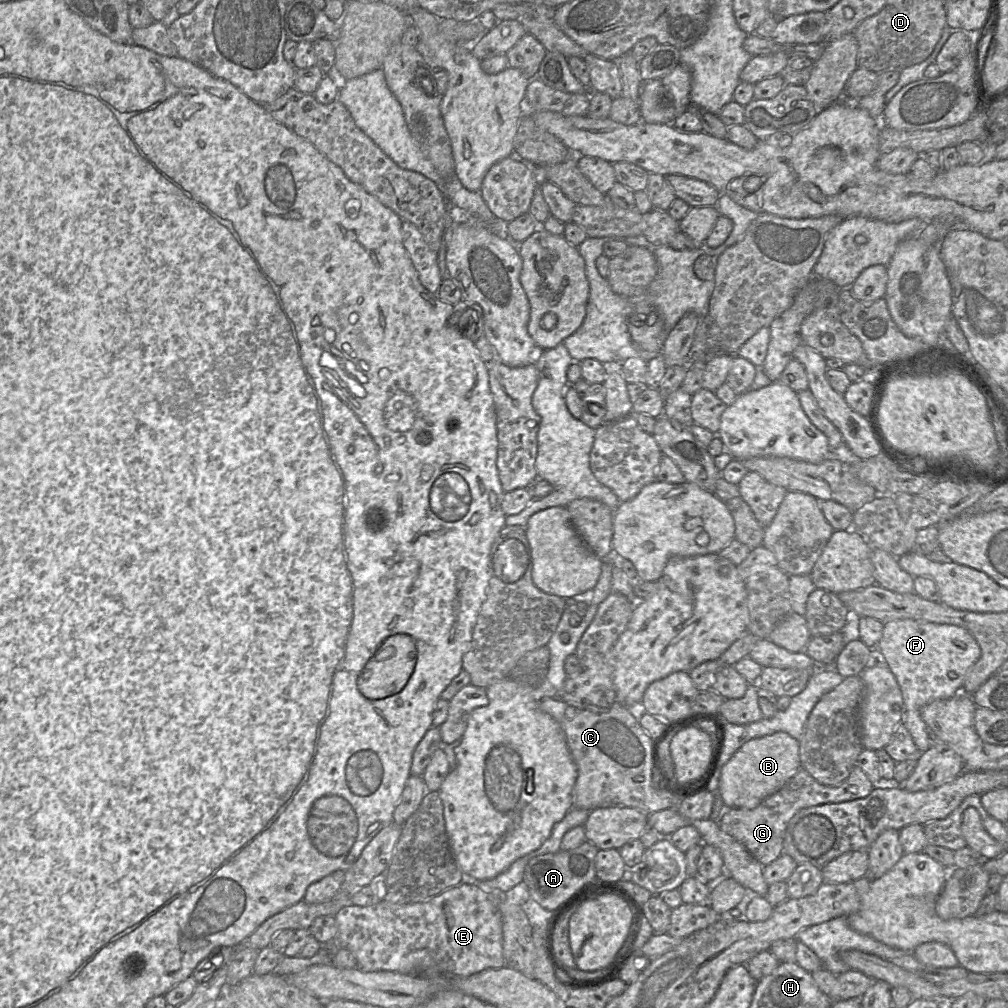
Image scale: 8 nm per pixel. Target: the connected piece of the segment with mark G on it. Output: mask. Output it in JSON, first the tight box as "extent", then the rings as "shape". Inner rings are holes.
{"extent":[718,766,874,865],"shape":[[[853,766],[847,779],[838,786],[828,786],[819,783],[805,769],[800,768],[795,776],[793,776],[780,790],[764,799],[754,809],[744,808],[726,808],[719,816],[718,823],[720,828],[727,834],[734,837],[742,843],[744,847],[763,865],[768,865],[777,859],[783,853],[783,840],[789,821],[793,816],[803,808],[816,806],[826,803],[840,803],[851,801],[859,798],[865,798],[874,789],[874,785],[867,775],[858,766]]]}

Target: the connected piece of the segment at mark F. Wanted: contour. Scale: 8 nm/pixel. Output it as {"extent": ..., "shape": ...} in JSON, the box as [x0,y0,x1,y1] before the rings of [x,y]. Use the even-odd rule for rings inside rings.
{"extent":[875,619,981,751],"shape":[[[896,619],[884,623],[875,653],[878,661],[891,670],[901,689],[905,727],[919,751],[928,750],[931,747],[928,726],[920,710],[934,700],[948,699],[962,691],[968,670],[981,655],[979,644],[967,629],[958,625]]]}

